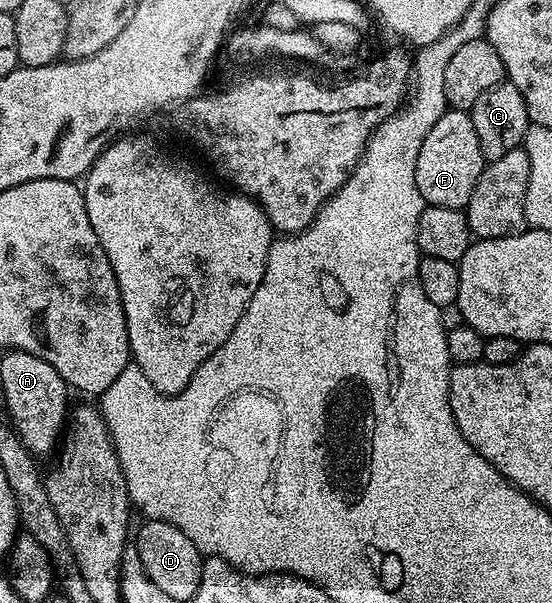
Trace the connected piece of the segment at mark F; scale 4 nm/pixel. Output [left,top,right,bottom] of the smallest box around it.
[416,110,487,209]

